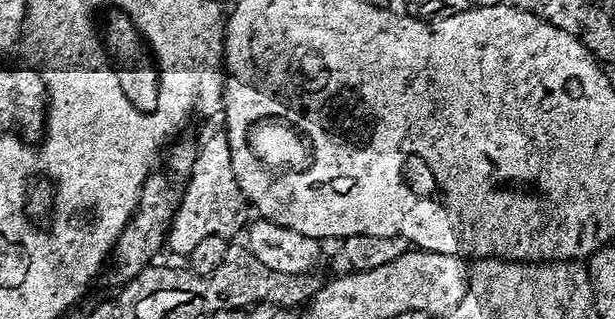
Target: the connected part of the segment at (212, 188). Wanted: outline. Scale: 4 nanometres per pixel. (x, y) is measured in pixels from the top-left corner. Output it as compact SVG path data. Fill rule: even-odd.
M208 131L208 135L198 141L192 171L186 178L186 185L183 184L180 203L167 230L167 250L187 257L190 249L196 248L204 238L221 234L225 230L224 223L228 223L232 231L239 229L246 200L236 179L237 168L232 167L232 163L234 157L228 148L227 131L223 135L220 131Z

